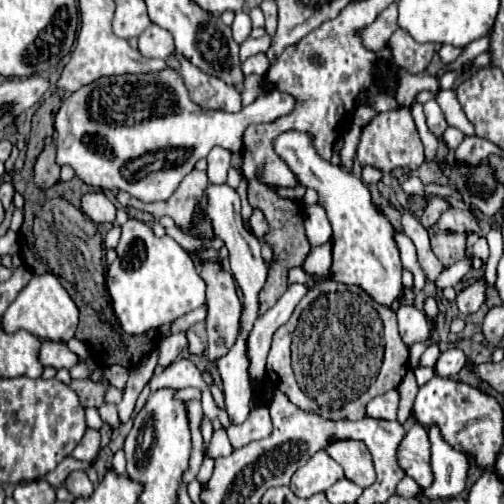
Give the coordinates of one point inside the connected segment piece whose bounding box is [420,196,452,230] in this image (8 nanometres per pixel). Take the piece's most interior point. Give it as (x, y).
(435, 206)

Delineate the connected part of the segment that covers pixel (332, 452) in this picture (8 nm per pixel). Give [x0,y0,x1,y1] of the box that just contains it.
[326,442,376,488]

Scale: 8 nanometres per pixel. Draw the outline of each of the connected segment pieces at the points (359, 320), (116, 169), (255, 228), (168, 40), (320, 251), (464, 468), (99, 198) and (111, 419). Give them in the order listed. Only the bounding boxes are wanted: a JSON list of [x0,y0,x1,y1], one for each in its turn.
[[266,278,408,420],[56,68,294,202],[250,210,268,238],[138,24,174,58],[302,238,334,278],[422,428,468,502],[82,192,116,222],[98,403,120,430]]

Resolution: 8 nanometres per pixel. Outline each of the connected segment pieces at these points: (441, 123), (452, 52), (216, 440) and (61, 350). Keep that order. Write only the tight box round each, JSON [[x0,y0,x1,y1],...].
[[424,98,448,138],[438,46,464,64],[206,428,234,458],[40,340,80,370]]

